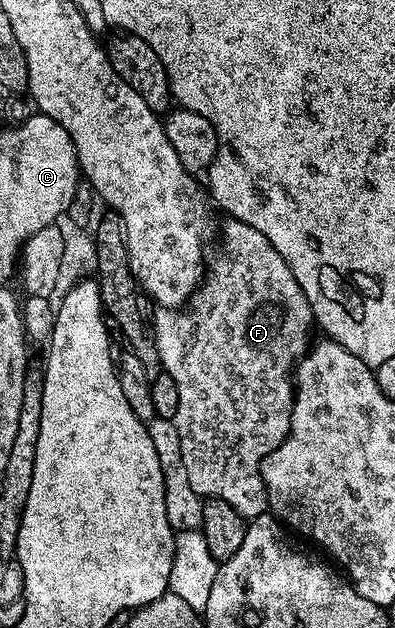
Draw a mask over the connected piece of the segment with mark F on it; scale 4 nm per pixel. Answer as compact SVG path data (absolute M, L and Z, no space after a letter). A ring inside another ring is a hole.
M228 219L225 222L225 225L221 229L219 226L218 229L221 249L213 257L211 254L200 287L193 293L192 300L184 308L157 308L155 310L156 317L154 313L154 332L163 372L168 373L170 379L174 379L174 383L178 383L178 411L174 420L178 427L178 439L182 439L182 463L186 466L186 475L190 478L190 487L194 487L194 491L199 497L205 499L212 497L230 503L230 507L234 507L234 511L238 511L238 515L242 515L245 519L251 519L259 517L261 513L268 509L268 496L264 490L260 464L266 459L266 455L270 455L270 451L274 451L284 442L290 431L290 415L292 414L292 399L294 396L292 376L296 362L310 348L308 336L311 335L312 329L314 330L314 318L312 308L302 291L302 287L298 287L298 279L294 279L294 271L290 271L286 259L282 259L282 255L278 255L278 251L274 251L270 239L266 239L266 235L262 235L262 231L258 231L241 221Z

